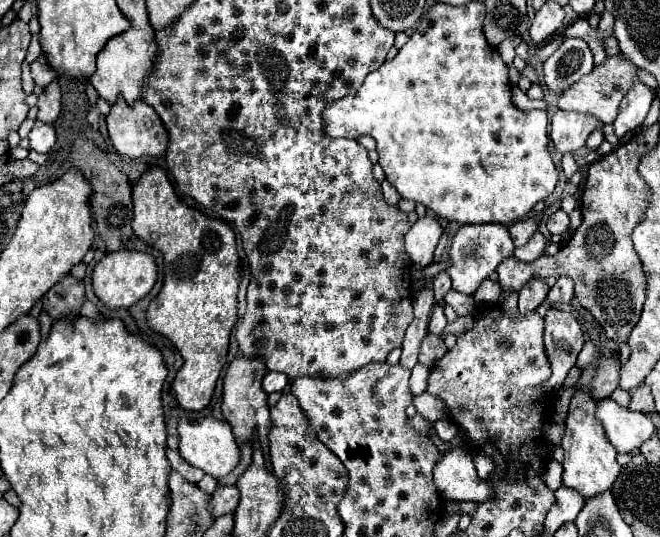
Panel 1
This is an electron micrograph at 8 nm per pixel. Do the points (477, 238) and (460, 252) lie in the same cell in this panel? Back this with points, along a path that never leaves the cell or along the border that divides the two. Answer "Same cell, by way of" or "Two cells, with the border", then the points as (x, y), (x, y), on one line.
Same cell, by way of (469, 247)

